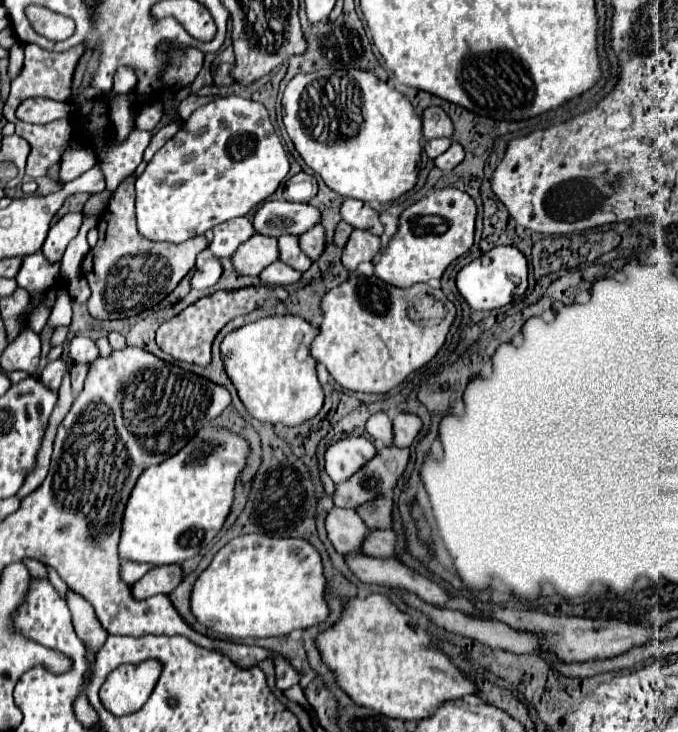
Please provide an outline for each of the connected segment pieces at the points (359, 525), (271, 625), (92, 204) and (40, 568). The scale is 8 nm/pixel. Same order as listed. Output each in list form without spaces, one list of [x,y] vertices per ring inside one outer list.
[[[334,507],[326,517],[326,531],[340,555],[364,553],[362,545],[368,537],[368,527],[354,509]]]
[[[250,533],[232,539],[224,545],[210,567],[200,575],[192,591],[192,613],[198,621],[226,637],[248,639],[248,637],[278,637],[290,635],[292,631],[304,631],[312,625],[324,623],[330,615],[326,603],[326,577],[322,557],[304,539],[292,537],[270,537],[262,533]]]
[[[105,189],[100,194],[92,195],[84,206],[84,211],[87,215],[98,215],[107,206],[110,192]]]
[[[24,559],[24,561],[22,561],[22,562],[24,563],[24,565],[26,565],[30,574],[33,577],[39,578],[39,579],[48,578],[47,570],[42,563],[40,563],[34,559]]]

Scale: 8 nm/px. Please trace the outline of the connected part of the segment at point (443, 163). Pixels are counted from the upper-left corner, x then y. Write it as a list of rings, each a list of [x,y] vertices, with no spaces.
[[[452,143],[446,153],[442,153],[440,157],[436,157],[434,163],[436,163],[438,169],[450,171],[450,169],[454,169],[462,159],[464,159],[464,149],[460,147],[460,143]]]

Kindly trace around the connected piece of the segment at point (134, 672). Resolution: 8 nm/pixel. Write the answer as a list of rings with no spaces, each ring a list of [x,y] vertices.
[[[150,659],[135,665],[122,665],[112,671],[102,685],[102,703],[114,715],[138,711],[152,693],[162,663]]]

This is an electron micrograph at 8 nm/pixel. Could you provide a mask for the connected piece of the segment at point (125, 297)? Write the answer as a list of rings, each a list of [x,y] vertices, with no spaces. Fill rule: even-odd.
[[[132,173],[114,191],[108,209],[98,221],[98,245],[90,249],[82,263],[82,275],[88,279],[92,289],[88,311],[94,319],[124,319],[152,309],[178,287],[196,265],[198,253],[202,253],[210,243],[206,235],[192,237],[184,243],[152,243],[150,239],[144,239],[138,233],[134,219],[134,181],[136,175]]]

